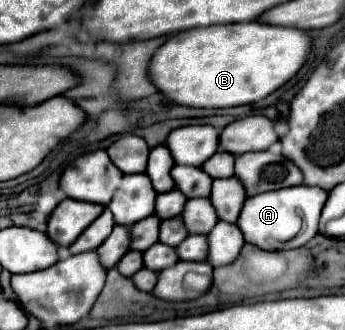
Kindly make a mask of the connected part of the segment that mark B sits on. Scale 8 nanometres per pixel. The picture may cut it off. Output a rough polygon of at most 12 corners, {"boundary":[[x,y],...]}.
{"boundary":[[195,27],[151,59],[189,107],[249,105],[305,65],[303,29]]}

